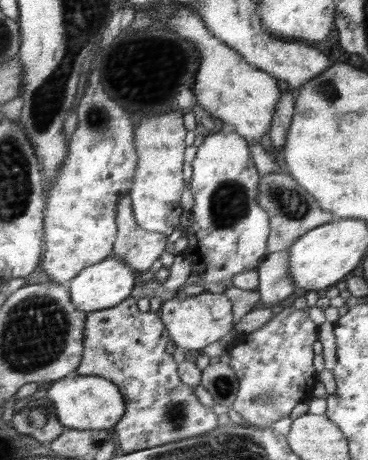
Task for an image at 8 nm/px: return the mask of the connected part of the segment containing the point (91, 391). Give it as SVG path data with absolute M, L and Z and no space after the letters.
M70 375L54 381L47 389L48 403L57 421L66 429L101 430L113 428L125 414L125 400L114 382L101 376Z

